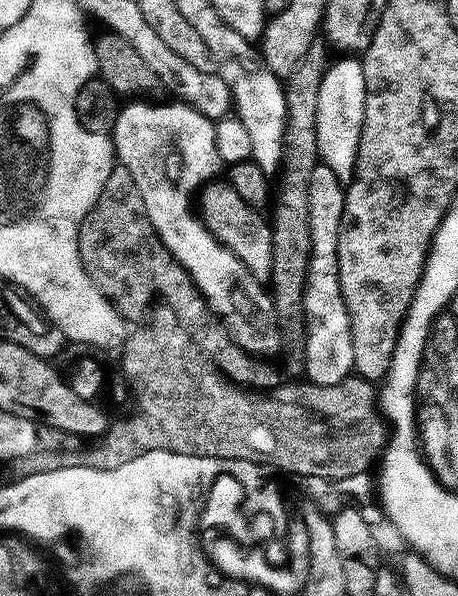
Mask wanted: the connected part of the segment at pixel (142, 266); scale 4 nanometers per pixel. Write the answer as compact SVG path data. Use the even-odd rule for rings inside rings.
M115 167L107 175L99 199L79 227L77 246L87 275L122 317L132 319L145 313L156 293L164 304L193 317L193 305L197 305L193 290L197 286L189 289L192 278L159 239L139 195L139 187L135 187L135 179L125 169Z

